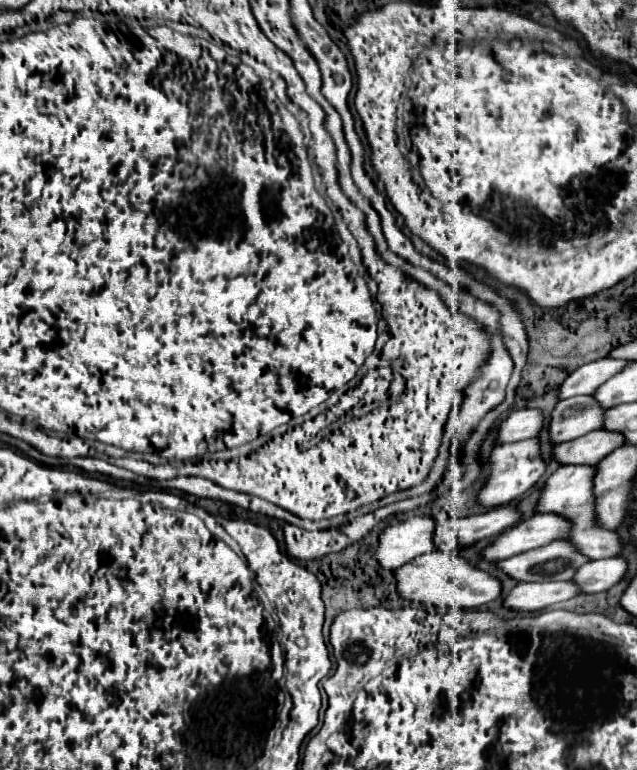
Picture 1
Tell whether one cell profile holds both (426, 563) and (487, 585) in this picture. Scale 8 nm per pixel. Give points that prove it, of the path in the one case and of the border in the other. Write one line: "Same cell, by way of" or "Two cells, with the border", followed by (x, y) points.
Same cell, by way of (456, 574)

